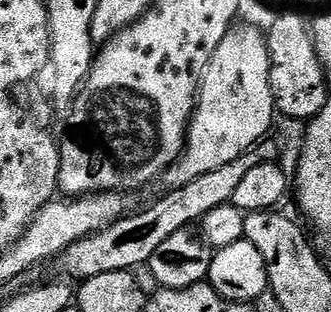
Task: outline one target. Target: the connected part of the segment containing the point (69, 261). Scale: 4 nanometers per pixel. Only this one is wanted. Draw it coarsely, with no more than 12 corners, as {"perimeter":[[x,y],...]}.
{"perimeter":[[269,138],[168,189],[152,208],[69,246],[80,282],[132,271],[179,230],[232,204],[247,170],[277,159]]}

